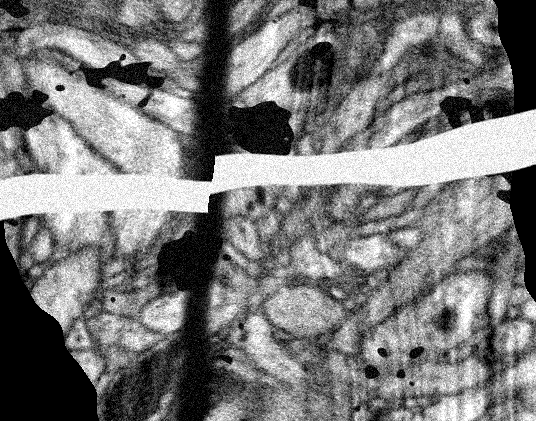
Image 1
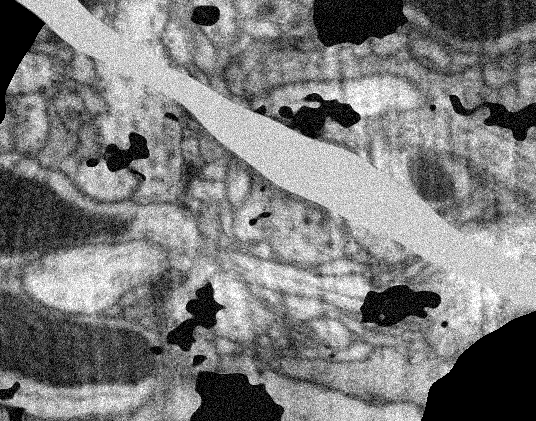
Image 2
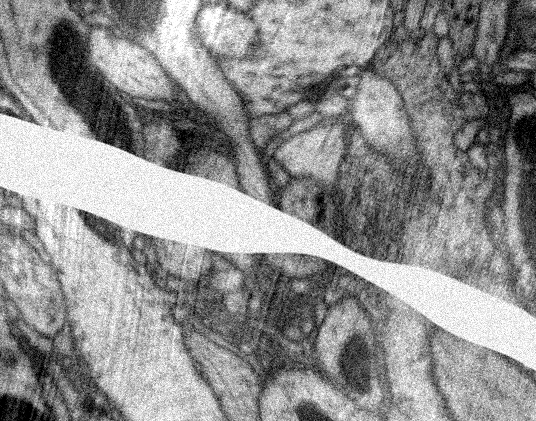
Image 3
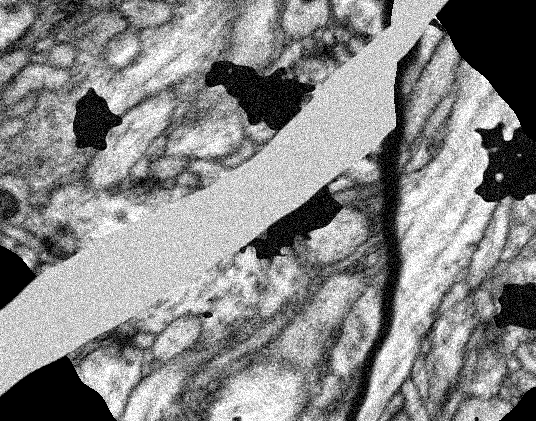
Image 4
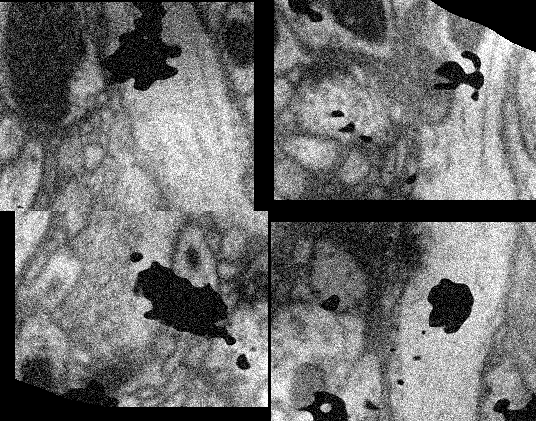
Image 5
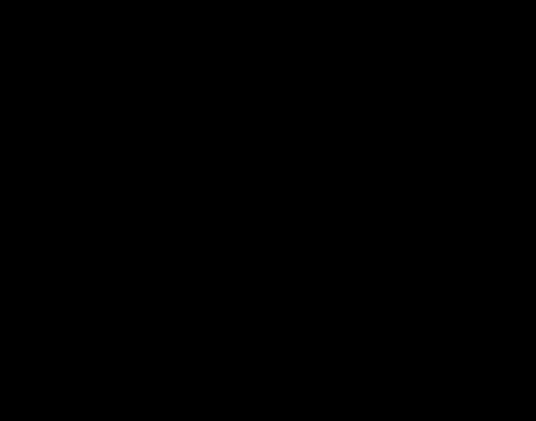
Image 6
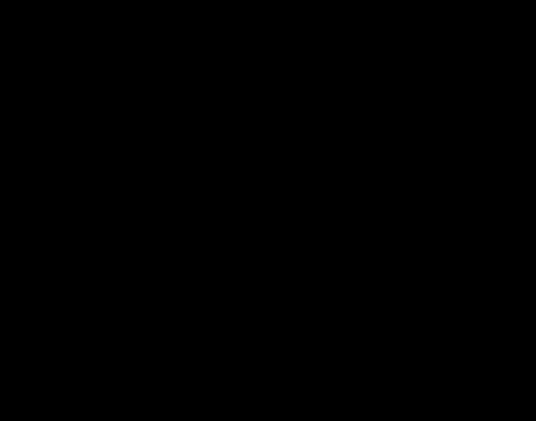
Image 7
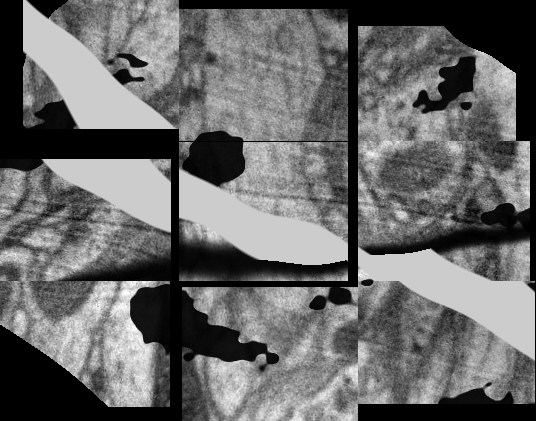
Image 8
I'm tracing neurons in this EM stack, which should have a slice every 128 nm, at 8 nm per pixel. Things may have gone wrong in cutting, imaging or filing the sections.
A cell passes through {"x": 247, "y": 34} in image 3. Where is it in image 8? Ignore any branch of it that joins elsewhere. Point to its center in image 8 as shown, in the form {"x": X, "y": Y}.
{"x": 231, "y": 378}

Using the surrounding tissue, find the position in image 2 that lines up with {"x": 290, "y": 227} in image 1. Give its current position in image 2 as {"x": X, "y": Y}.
{"x": 301, "y": 279}

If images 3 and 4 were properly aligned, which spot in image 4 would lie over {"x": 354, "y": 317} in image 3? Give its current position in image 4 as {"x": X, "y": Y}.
{"x": 284, "y": 22}

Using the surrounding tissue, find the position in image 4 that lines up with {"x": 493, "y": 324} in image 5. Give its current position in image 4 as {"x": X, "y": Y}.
{"x": 411, "y": 349}

